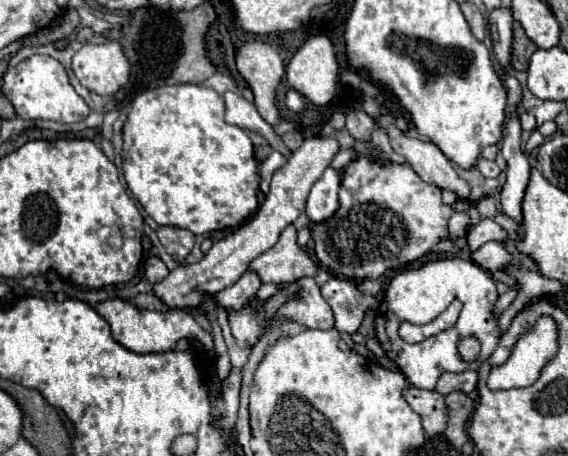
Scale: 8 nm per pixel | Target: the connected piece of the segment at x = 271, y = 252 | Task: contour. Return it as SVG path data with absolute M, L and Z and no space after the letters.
M289 224L283 232L279 242L257 256L249 264L251 272L257 272L261 282L273 282L273 284L287 284L293 280L299 280L303 276L313 276L319 272L319 266L297 248L297 230L293 224Z

